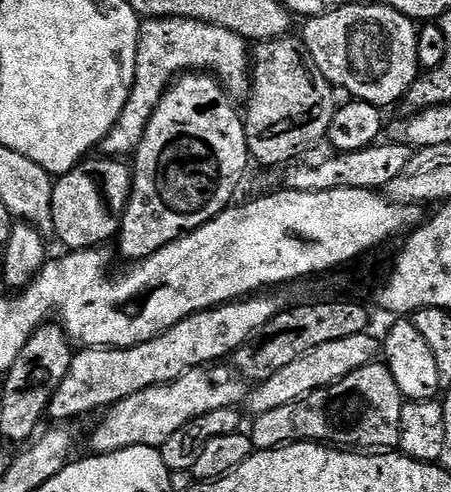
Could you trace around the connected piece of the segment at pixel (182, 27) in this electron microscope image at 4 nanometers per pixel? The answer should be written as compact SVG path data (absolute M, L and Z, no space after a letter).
M183 16L143 19L138 30L134 85L118 120L101 140L101 150L106 151L103 153L110 158L129 157L144 138L150 116L162 100L163 93L179 74L191 70L205 72L215 77L231 97L237 98L249 93L251 67L252 52L248 41L232 30Z

